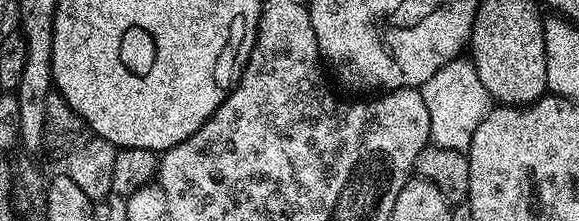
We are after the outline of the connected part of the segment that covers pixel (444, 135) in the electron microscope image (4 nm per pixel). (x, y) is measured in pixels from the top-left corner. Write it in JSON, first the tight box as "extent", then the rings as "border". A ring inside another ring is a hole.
{"extent":[420,58,492,153],"border":[[[459,58],[448,62],[440,70],[436,70],[432,78],[428,78],[420,91],[424,106],[428,106],[430,144],[435,148],[469,153],[472,134],[476,134],[476,126],[484,122],[492,107],[488,90],[484,90],[484,82],[480,82],[480,74],[476,74],[474,61]]]}

